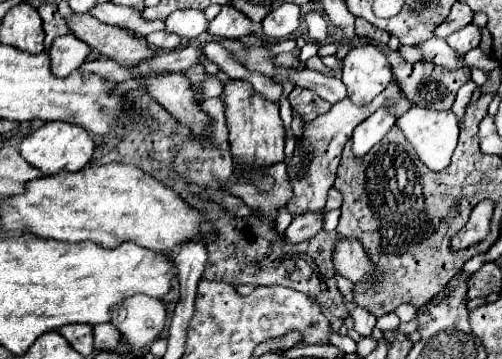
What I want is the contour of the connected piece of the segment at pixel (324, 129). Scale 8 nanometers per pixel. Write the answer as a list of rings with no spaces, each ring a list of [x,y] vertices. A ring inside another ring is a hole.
[[[392,80],[388,84],[388,88],[380,96],[376,96],[370,104],[356,106],[350,98],[344,98],[344,100],[336,102],[328,110],[328,114],[304,124],[302,140],[308,138],[308,142],[302,142],[300,152],[294,152],[294,158],[288,164],[288,176],[290,176],[292,188],[294,188],[294,196],[292,196],[290,204],[288,204],[288,212],[292,216],[300,216],[300,214],[308,214],[308,212],[314,212],[314,214],[324,212],[328,190],[334,186],[334,178],[336,178],[336,168],[338,168],[338,162],[340,162],[342,146],[352,138],[354,128],[360,122],[364,122],[370,114],[374,114],[378,108],[384,108],[386,102],[390,102],[388,112],[394,114],[394,116],[400,116],[402,112],[410,110],[410,106],[412,106],[412,102],[402,94],[402,90],[396,84],[396,80]]]

